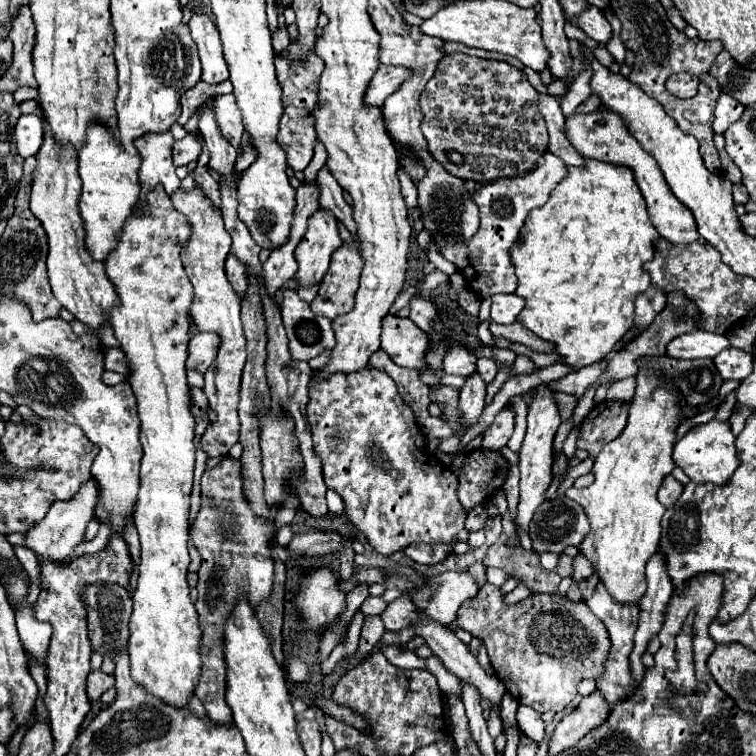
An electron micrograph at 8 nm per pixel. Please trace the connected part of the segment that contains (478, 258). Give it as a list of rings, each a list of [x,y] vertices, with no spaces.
[[[548,151],[544,163],[540,163],[530,173],[514,179],[506,177],[486,183],[472,195],[472,201],[476,201],[480,209],[480,229],[472,239],[460,241],[460,237],[456,237],[456,241],[446,241],[446,247],[440,249],[440,255],[458,267],[458,271],[466,279],[466,287],[472,293],[486,297],[516,291],[516,275],[514,267],[510,265],[510,247],[516,243],[520,227],[524,225],[528,213],[548,201],[552,189],[564,179],[566,173],[568,167],[562,163],[562,159]]]

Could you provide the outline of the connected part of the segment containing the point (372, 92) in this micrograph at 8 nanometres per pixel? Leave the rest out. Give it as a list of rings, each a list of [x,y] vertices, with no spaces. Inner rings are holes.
[[[380,65],[380,69],[376,69],[376,75],[372,77],[366,93],[364,93],[364,103],[370,107],[378,107],[382,109],[384,99],[394,93],[400,83],[404,83],[404,79],[410,77],[408,69],[402,67],[388,67],[388,65]]]

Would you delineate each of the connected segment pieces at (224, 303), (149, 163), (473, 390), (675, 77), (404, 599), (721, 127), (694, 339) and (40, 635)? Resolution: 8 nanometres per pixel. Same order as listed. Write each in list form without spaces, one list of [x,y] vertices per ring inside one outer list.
[[[194,185],[192,191],[176,191],[172,197],[174,207],[186,215],[192,235],[182,245],[180,257],[182,265],[186,269],[186,275],[194,287],[194,299],[190,305],[190,315],[198,327],[198,331],[212,331],[218,333],[222,339],[220,351],[212,367],[204,373],[206,385],[204,393],[210,401],[210,407],[216,411],[218,419],[216,423],[210,423],[204,435],[200,437],[200,447],[206,451],[208,457],[226,457],[228,449],[238,443],[238,431],[240,431],[240,419],[238,419],[238,391],[240,391],[240,377],[246,363],[246,337],[242,331],[240,321],[240,297],[236,297],[236,291],[232,289],[230,281],[224,273],[224,259],[230,251],[230,237],[224,229],[220,209],[212,207],[208,197],[204,197],[202,189]]]
[[[148,133],[136,139],[136,149],[142,157],[142,167],[140,167],[142,195],[138,201],[140,215],[148,215],[146,193],[150,193],[154,187],[162,185],[168,195],[172,195],[180,187],[180,179],[172,163],[172,151],[170,151],[172,143],[174,143],[172,133]]]
[[[478,373],[466,377],[466,383],[460,389],[460,407],[458,407],[462,413],[464,429],[468,429],[480,417],[484,409],[484,395],[486,395],[486,383],[478,377]]]
[[[678,73],[671,75],[666,82],[666,89],[680,97],[680,99],[690,99],[697,92],[698,83],[693,82],[693,76],[689,73]]]
[[[406,593],[406,595],[398,597],[396,601],[392,601],[380,617],[382,617],[382,621],[384,621],[386,631],[400,631],[400,629],[412,625],[412,621],[416,621],[416,617],[418,617],[420,613],[422,613],[422,611],[416,609],[416,605],[412,603],[410,595]]]
[[[722,93],[714,109],[714,123],[712,123],[714,133],[724,133],[734,121],[740,119],[742,111],[744,111],[744,105],[740,105],[728,93]]]
[[[696,331],[676,337],[668,343],[666,355],[674,359],[714,359],[720,351],[728,349],[730,341],[726,335],[708,333],[708,331]]]
[[[26,603],[20,611],[16,611],[16,623],[18,623],[18,635],[20,635],[20,641],[22,641],[24,649],[34,659],[44,663],[44,653],[48,649],[50,635],[52,635],[50,623],[36,621],[34,619],[34,607],[26,605]]]

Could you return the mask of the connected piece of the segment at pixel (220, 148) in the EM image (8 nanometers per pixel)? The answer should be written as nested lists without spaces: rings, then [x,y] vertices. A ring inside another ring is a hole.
[[[204,105],[200,109],[198,131],[202,133],[204,143],[210,149],[210,169],[222,173],[222,179],[220,179],[222,185],[236,187],[238,181],[232,177],[234,163],[236,163],[236,149],[232,145],[228,145],[228,141],[224,141],[220,127],[216,125],[216,115],[212,113],[210,105]]]

